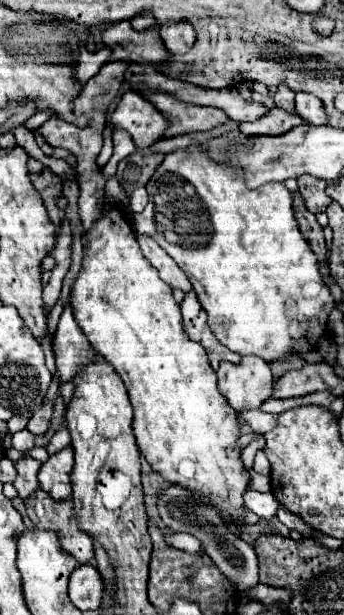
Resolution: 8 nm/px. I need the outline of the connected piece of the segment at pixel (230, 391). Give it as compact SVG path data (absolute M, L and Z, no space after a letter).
M246 355L240 363L222 361L216 375L218 389L232 409L256 409L272 397L270 365L256 355Z

